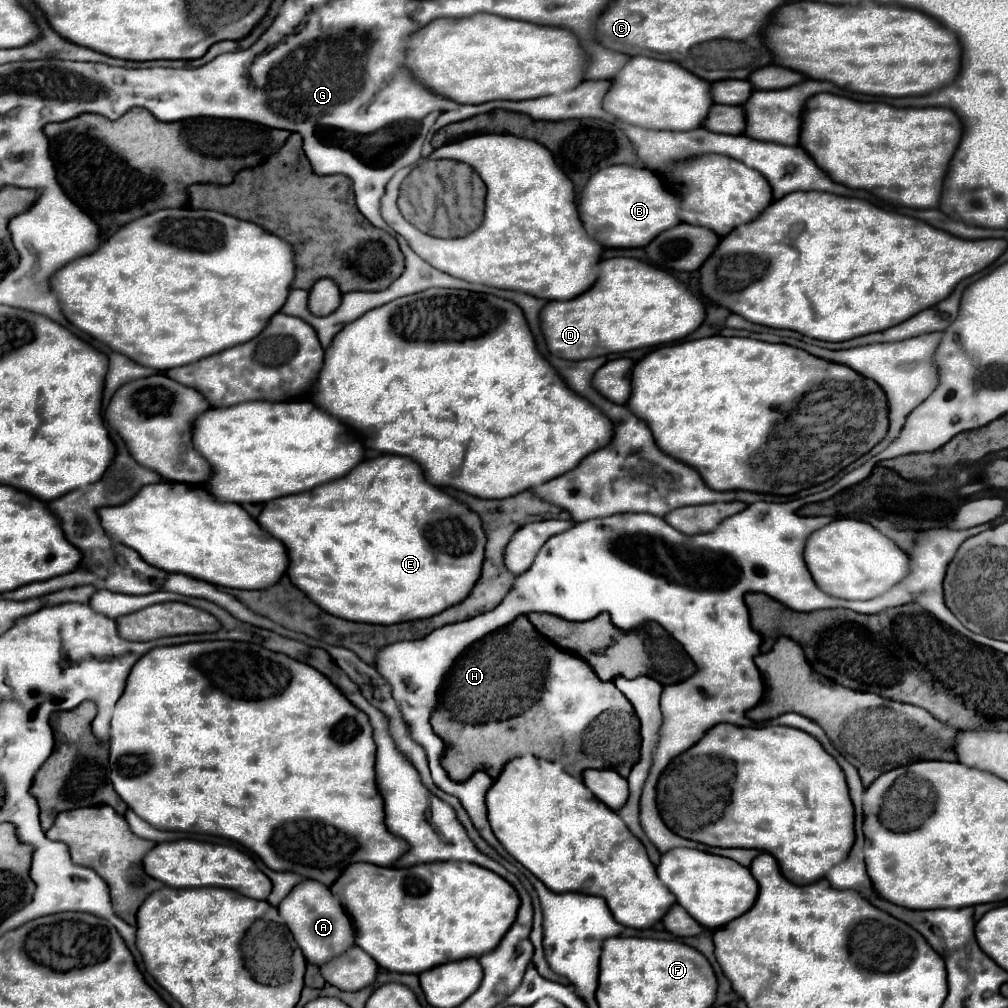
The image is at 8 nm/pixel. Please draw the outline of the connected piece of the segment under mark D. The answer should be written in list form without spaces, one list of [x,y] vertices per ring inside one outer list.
[[[608,258],[600,260],[596,284],[566,302],[548,302],[540,310],[540,330],[544,334],[548,352],[566,360],[586,360],[606,354],[620,354],[636,348],[652,348],[676,342],[694,332],[704,320],[702,302],[672,274],[636,258]]]

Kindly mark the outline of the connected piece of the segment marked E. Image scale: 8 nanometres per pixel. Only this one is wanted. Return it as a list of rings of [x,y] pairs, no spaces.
[[[388,454],[376,456],[376,458],[360,462],[356,468],[352,468],[352,472],[348,472],[348,476],[342,476],[340,480],[332,480],[330,484],[316,486],[310,492],[300,492],[300,494],[270,500],[270,502],[264,504],[264,508],[262,508],[262,512],[256,520],[258,520],[260,526],[266,528],[266,532],[272,532],[272,536],[276,536],[280,542],[284,542],[284,546],[288,550],[288,558],[290,558],[286,574],[290,576],[292,584],[296,588],[300,588],[304,594],[308,594],[308,598],[314,604],[318,604],[324,612],[334,614],[334,616],[344,618],[344,620],[352,620],[352,622],[398,624],[398,622],[422,620],[422,618],[434,616],[434,614],[462,602],[470,594],[472,586],[480,578],[480,566],[484,562],[486,536],[484,536],[478,514],[472,512],[466,504],[454,500],[452,496],[448,496],[440,488],[426,482],[420,466],[414,460],[406,458],[406,456],[388,456]]]

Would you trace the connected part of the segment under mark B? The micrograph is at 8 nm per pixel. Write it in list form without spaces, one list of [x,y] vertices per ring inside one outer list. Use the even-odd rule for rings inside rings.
[[[608,166],[598,170],[584,186],[578,214],[586,232],[604,248],[644,248],[660,232],[680,224],[680,198],[662,188],[660,178],[648,168]]]

